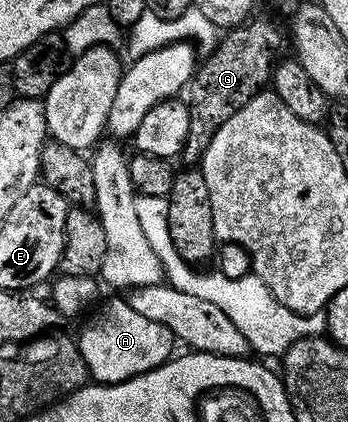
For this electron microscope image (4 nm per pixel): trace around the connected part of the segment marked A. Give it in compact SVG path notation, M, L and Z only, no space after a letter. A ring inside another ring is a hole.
M126 299L110 301L76 337L87 374L95 382L115 385L165 365L175 352L176 338L168 327L134 311Z

